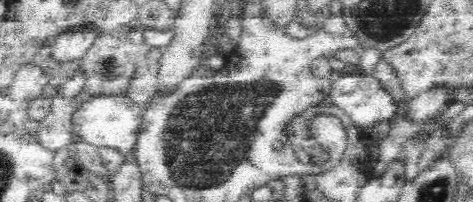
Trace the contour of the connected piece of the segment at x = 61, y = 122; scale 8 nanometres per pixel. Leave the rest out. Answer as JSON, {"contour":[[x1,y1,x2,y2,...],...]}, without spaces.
{"contour":[[54,95,51,99,50,112,40,122,36,136,40,145,55,153,74,142,71,135,71,116,77,107,74,105,74,99,60,95]]}

